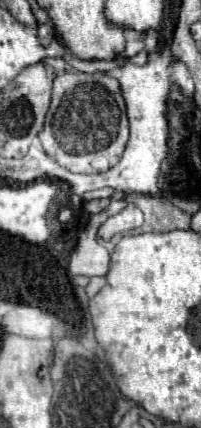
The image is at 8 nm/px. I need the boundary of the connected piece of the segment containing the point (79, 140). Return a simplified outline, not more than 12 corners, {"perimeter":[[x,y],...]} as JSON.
{"perimeter":[[57,75],[39,131],[71,173],[121,159],[129,123],[119,83]]}

